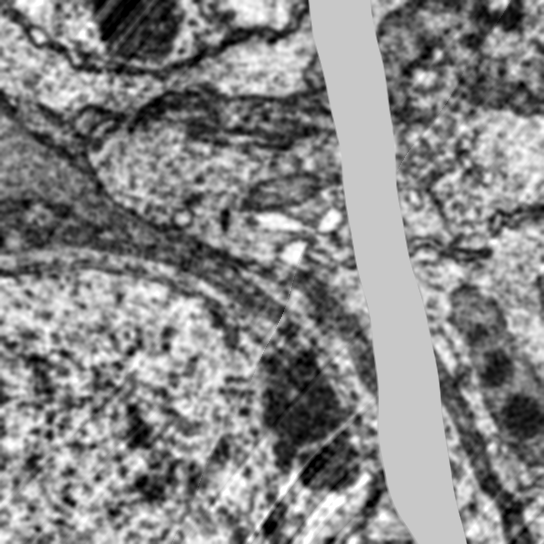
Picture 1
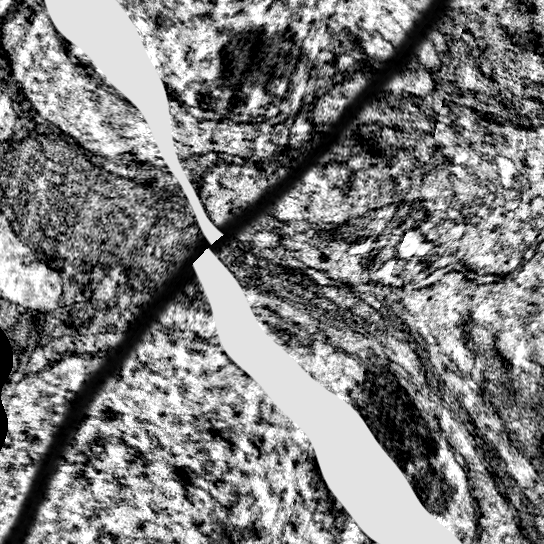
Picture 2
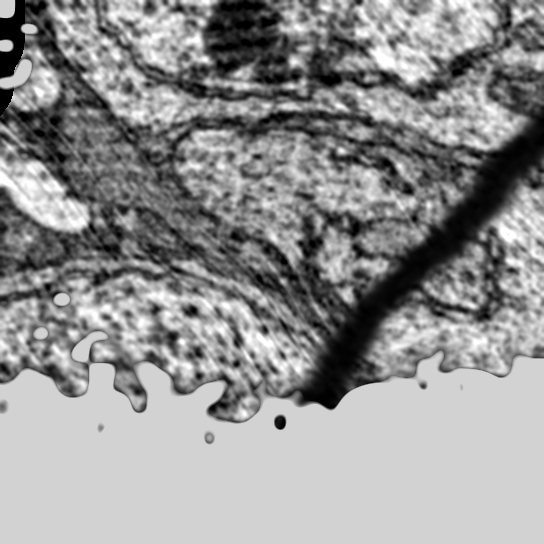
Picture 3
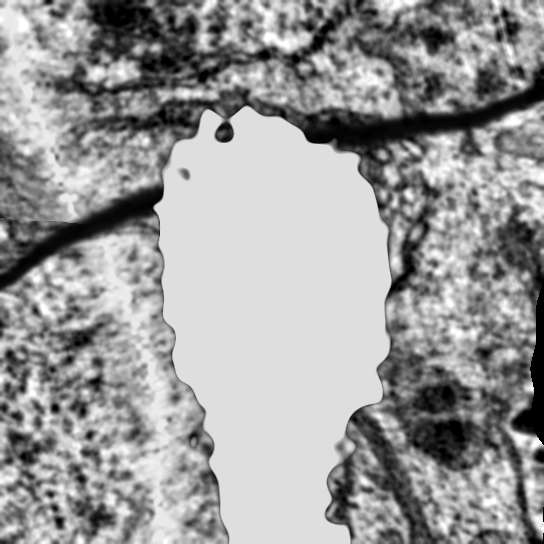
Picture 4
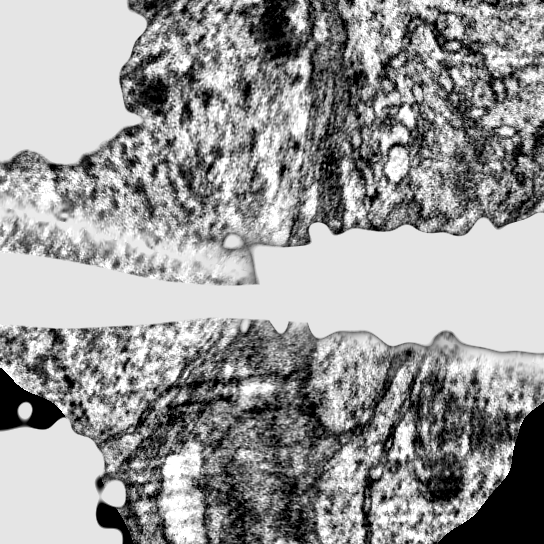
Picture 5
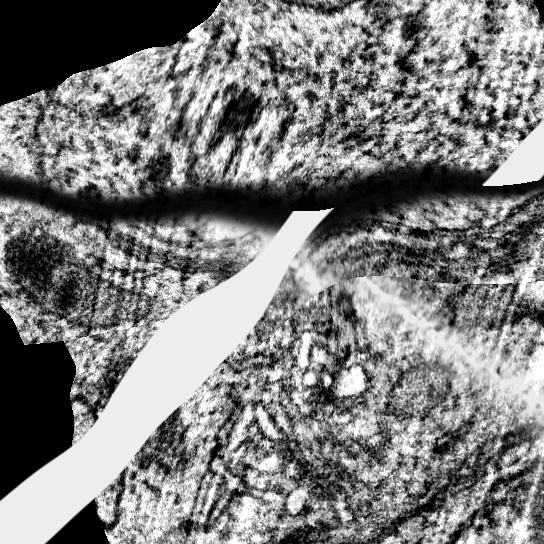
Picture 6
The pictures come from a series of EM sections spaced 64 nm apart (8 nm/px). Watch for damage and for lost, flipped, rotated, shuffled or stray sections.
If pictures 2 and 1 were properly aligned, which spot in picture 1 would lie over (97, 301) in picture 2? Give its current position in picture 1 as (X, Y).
(24, 226)

